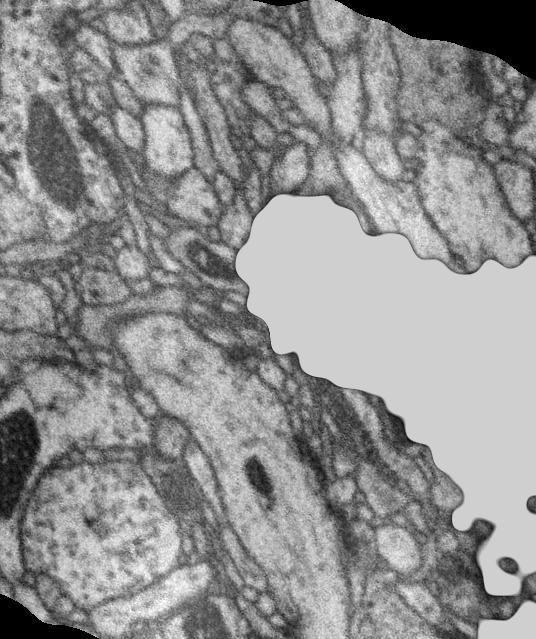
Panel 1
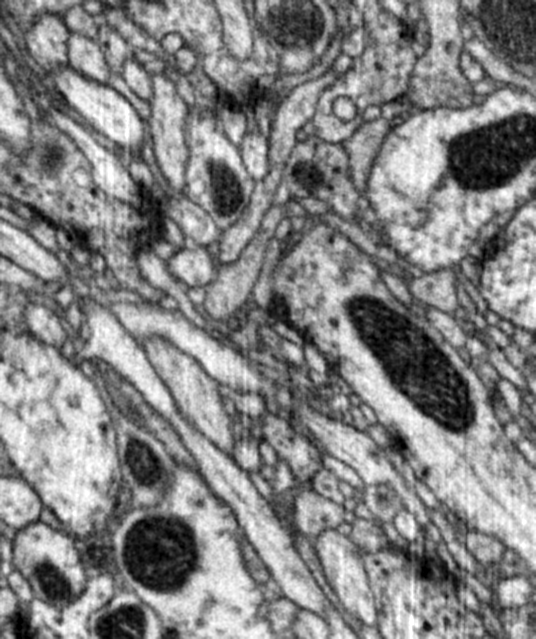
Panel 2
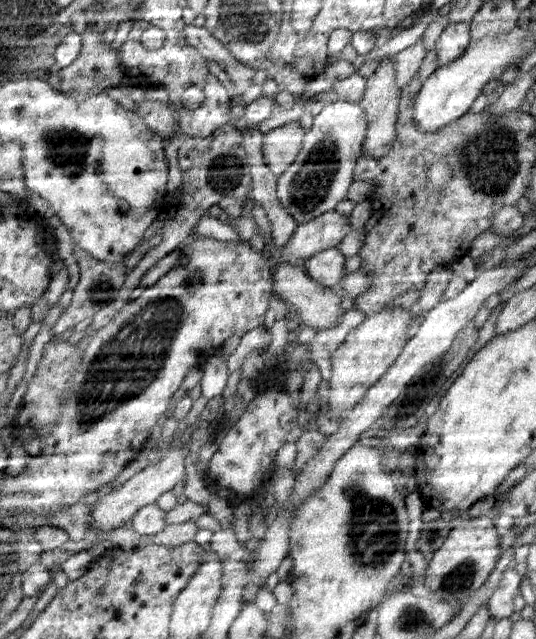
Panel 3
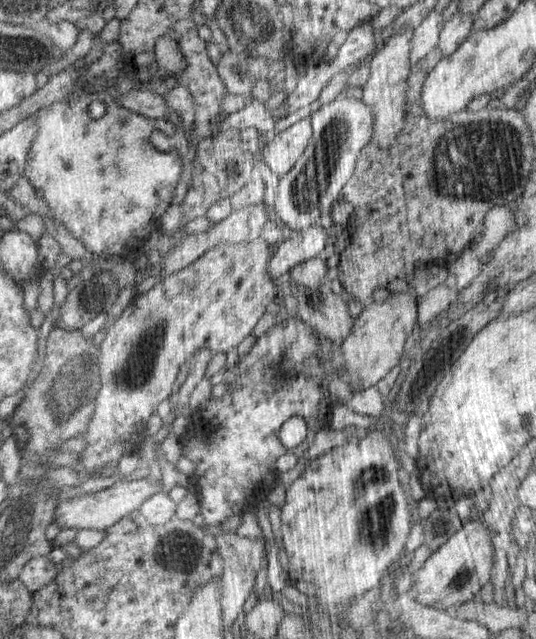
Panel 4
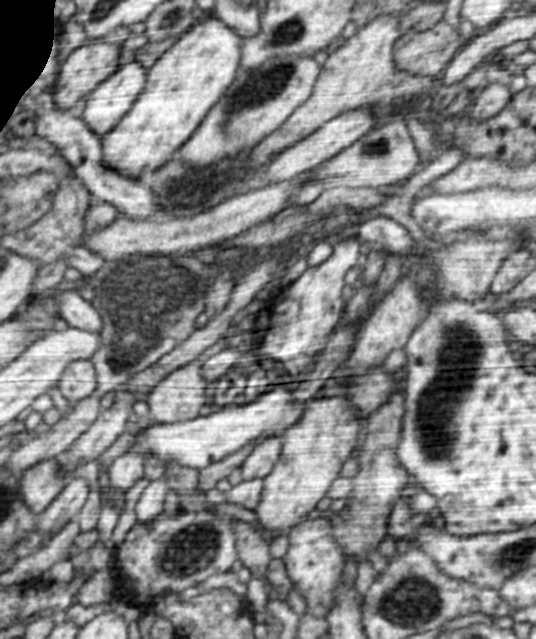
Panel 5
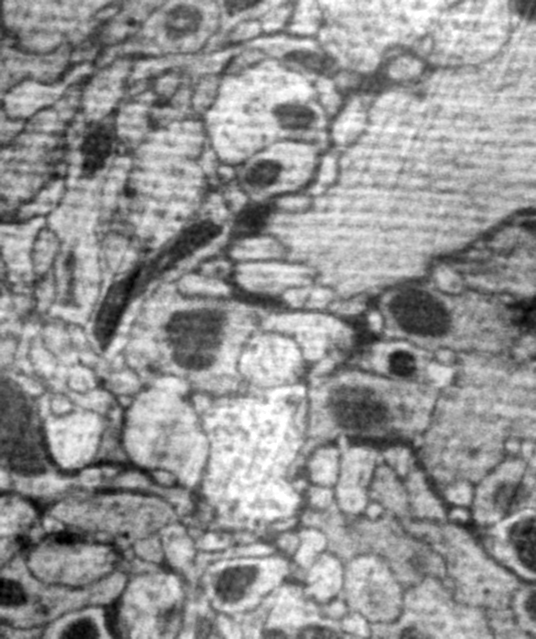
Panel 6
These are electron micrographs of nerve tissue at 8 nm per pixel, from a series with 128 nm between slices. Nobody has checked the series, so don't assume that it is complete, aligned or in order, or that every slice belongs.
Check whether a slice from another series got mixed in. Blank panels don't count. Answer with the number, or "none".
6

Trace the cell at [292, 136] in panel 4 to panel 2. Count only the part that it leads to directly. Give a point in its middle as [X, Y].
[253, 149]

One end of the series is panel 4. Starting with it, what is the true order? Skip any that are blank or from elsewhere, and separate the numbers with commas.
4, 3, 2, 1, 5

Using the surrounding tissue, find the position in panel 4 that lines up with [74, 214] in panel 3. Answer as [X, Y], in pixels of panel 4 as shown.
[70, 214]

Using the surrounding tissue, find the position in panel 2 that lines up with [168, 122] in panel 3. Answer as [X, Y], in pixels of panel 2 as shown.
[369, 132]

